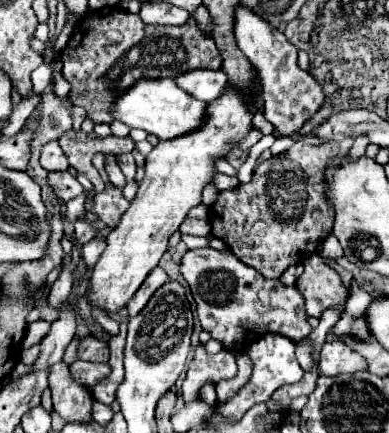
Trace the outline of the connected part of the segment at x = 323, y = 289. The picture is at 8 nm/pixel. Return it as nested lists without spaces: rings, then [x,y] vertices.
[[[318,254],[306,258],[304,272],[296,280],[296,288],[304,298],[308,316],[318,318],[326,306],[334,306],[334,302],[346,302],[346,286],[340,282],[336,270],[326,266]]]

